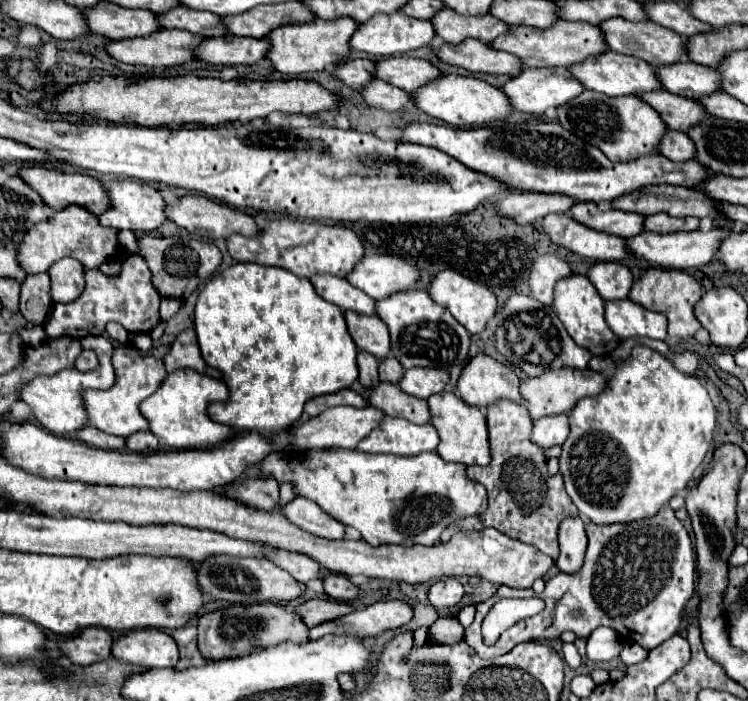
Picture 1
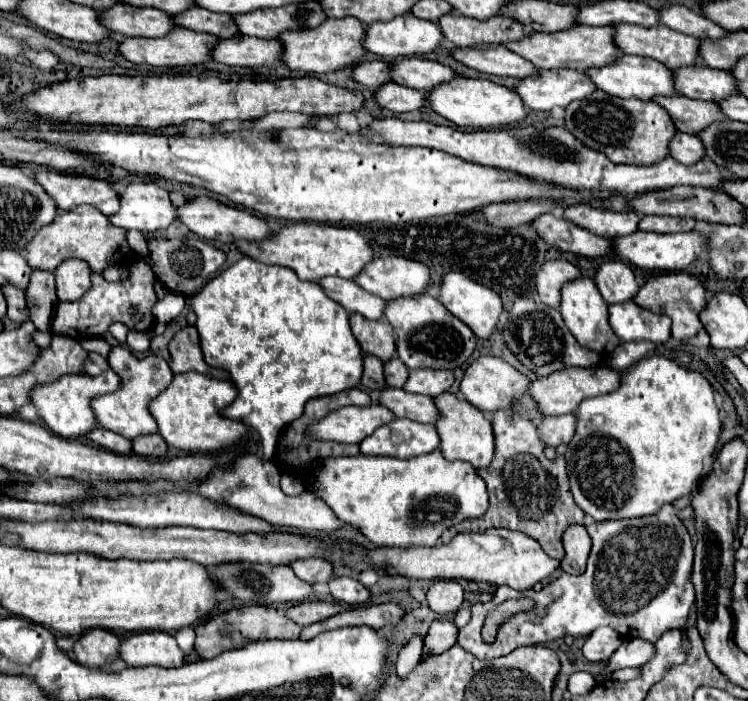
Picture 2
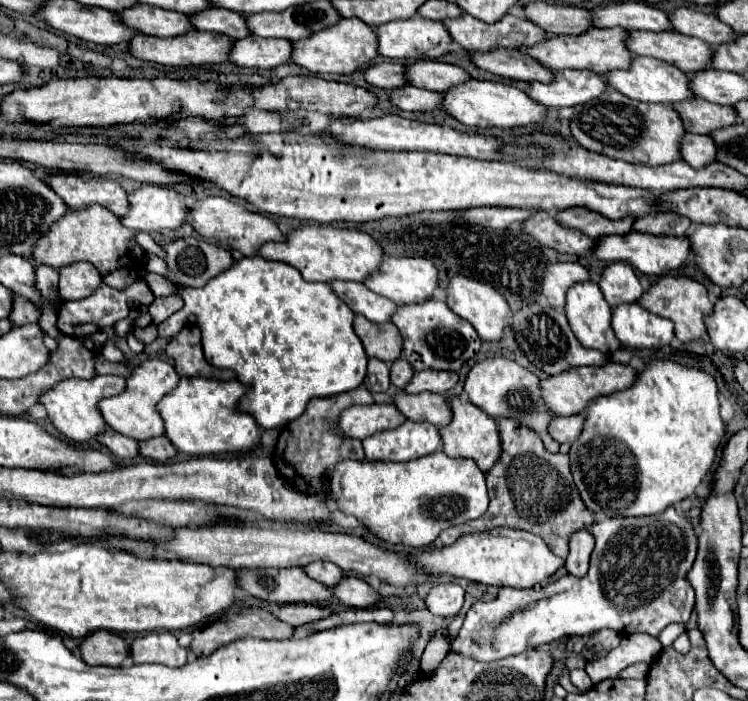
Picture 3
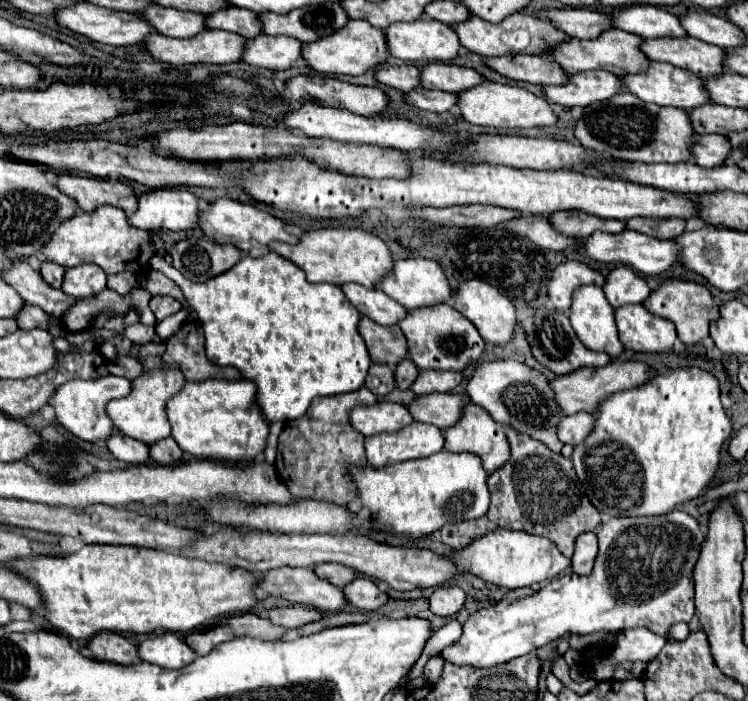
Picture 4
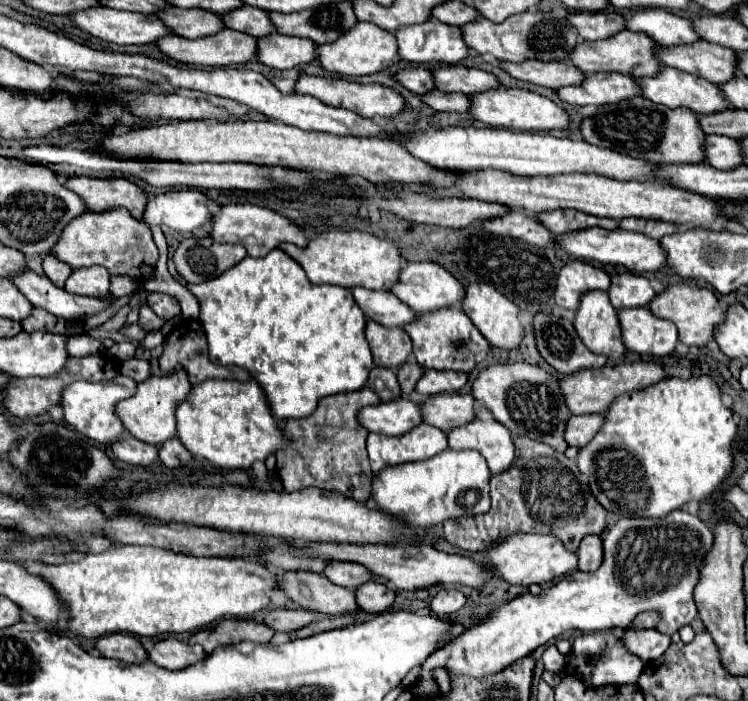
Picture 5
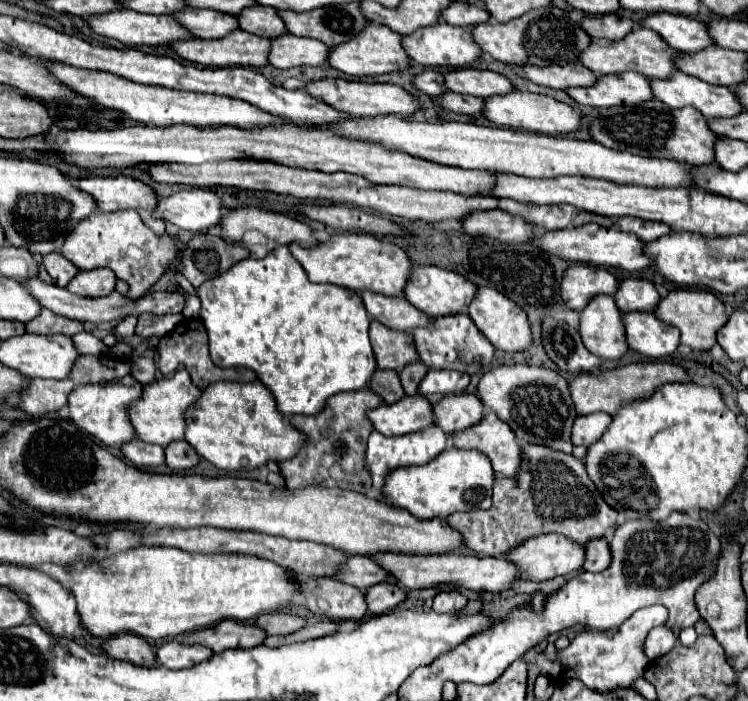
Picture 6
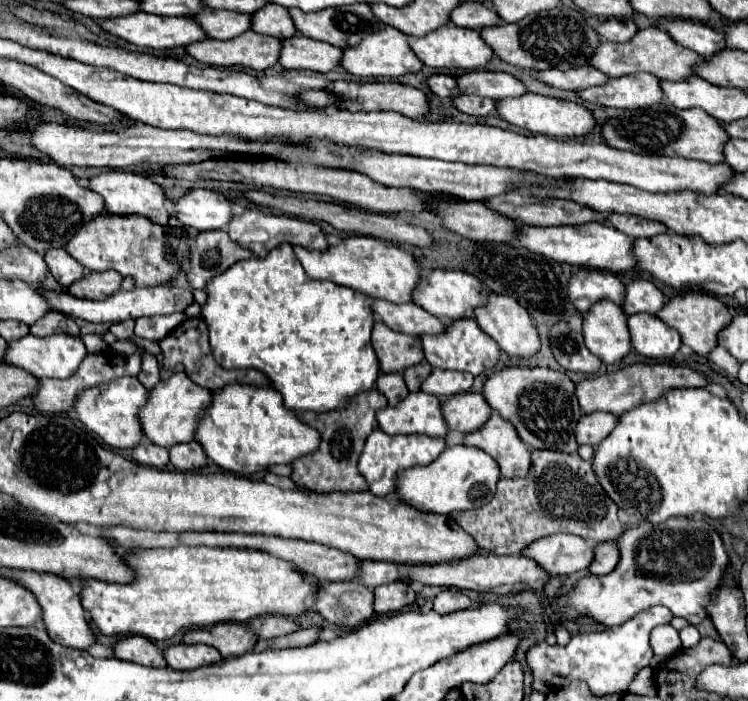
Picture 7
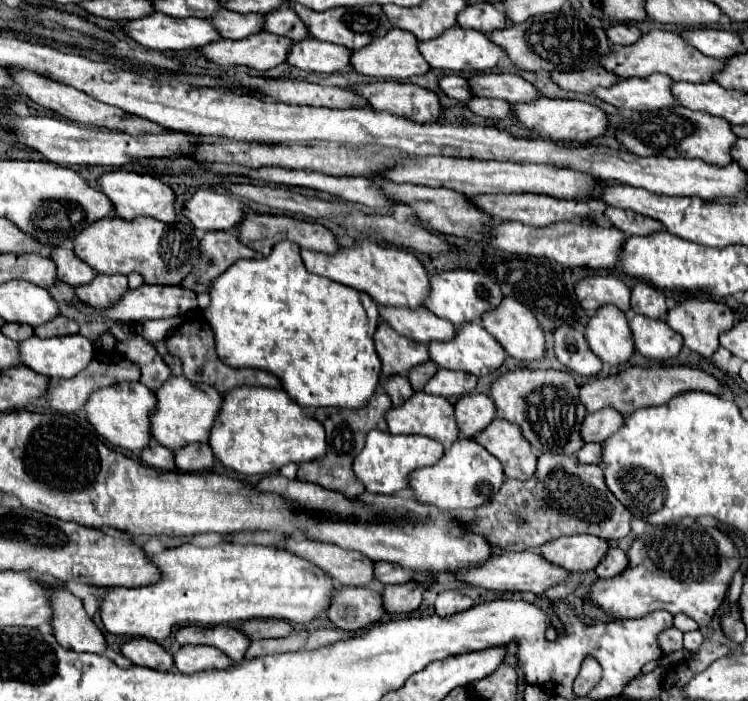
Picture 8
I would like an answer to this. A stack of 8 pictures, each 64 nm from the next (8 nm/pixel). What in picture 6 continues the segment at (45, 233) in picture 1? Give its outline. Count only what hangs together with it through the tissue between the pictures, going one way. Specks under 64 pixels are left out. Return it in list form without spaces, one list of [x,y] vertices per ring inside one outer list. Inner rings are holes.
[[[94,210],[86,220],[80,220],[68,232],[60,254],[70,260],[78,270],[92,270],[102,266],[110,268],[116,278],[130,284],[128,298],[140,298],[160,280],[160,276],[176,260],[178,248],[172,236],[164,234],[162,238],[158,238],[132,210],[118,210],[108,214]]]

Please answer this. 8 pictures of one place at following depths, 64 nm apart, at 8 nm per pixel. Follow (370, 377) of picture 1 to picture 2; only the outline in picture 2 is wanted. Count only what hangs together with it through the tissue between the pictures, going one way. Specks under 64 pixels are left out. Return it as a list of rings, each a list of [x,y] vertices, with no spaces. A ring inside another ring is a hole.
[[[370,354],[364,356],[362,384],[364,384],[366,390],[382,390],[382,388],[386,388],[384,372],[382,372],[382,362],[376,356],[370,356]]]

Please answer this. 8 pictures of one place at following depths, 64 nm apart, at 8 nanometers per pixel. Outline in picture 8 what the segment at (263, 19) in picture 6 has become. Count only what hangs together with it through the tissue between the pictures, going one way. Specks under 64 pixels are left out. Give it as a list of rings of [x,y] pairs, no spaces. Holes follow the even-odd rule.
[[[278,6],[276,10],[264,14],[264,32],[286,36],[290,40],[304,40],[308,32],[304,32],[304,24],[296,20],[296,14],[288,6]]]

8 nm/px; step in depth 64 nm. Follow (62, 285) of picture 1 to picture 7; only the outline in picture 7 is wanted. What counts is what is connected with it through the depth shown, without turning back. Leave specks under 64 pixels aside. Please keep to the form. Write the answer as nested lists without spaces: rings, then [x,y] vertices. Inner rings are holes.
[[[106,270],[106,272],[88,272],[84,274],[84,278],[76,280],[68,292],[72,296],[78,298],[86,298],[86,300],[104,300],[108,298],[112,292],[120,290],[122,284],[122,276],[116,270]]]

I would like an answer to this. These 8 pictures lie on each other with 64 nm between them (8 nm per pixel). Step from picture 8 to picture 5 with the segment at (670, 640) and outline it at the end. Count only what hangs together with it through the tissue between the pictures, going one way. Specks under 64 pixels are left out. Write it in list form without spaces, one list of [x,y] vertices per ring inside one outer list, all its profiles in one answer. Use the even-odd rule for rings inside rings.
[[[630,628],[628,632],[624,632],[624,644],[628,652],[636,654],[642,662],[648,664],[664,654],[664,650],[670,646],[670,636],[664,636],[654,628],[650,630]]]

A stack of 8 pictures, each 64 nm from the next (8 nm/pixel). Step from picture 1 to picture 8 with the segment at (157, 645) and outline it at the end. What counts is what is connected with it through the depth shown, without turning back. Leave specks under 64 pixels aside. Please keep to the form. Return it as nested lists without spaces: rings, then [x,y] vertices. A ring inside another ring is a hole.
[[[180,646],[180,650],[172,658],[174,666],[184,674],[206,668],[228,668],[230,662],[224,652],[212,646]]]

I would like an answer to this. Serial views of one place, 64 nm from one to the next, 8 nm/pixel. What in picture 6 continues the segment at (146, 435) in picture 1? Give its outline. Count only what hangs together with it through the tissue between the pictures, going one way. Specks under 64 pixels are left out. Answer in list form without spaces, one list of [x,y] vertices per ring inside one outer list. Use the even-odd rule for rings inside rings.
[[[184,440],[170,442],[164,450],[164,456],[166,456],[166,464],[172,470],[186,470],[186,468],[192,468],[198,464],[196,450],[190,448],[188,442],[184,442]]]

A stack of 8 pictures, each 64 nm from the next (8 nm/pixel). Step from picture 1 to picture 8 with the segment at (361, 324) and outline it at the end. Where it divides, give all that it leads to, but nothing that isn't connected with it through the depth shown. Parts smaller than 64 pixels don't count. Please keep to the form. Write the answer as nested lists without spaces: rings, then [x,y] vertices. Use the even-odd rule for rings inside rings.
[[[380,322],[374,332],[374,346],[380,356],[384,376],[394,376],[394,374],[406,376],[410,368],[428,360],[426,344],[400,336],[384,322]]]

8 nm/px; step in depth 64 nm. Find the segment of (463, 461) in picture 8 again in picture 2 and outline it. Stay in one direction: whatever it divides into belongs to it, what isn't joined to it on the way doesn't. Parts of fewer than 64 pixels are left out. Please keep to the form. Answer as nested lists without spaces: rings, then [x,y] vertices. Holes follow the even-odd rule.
[[[440,450],[406,460],[364,454],[322,458],[308,472],[308,482],[308,488],[324,500],[342,522],[356,526],[374,546],[434,546],[446,528],[468,518],[478,518],[488,508],[486,484],[480,480],[472,464],[444,460]]]

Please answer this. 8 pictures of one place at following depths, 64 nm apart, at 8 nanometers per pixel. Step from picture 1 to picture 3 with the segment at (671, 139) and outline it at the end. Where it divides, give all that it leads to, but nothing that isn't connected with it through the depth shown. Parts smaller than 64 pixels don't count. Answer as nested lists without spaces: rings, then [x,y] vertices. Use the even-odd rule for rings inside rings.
[[[684,134],[682,140],[680,140],[680,156],[692,168],[700,168],[704,164],[710,164],[712,152],[716,152],[716,146],[706,136]]]

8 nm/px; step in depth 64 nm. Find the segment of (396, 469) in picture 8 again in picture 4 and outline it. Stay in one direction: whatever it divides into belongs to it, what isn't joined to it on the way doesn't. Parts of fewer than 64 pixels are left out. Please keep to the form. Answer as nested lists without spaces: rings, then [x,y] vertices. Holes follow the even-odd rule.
[[[412,422],[400,432],[368,436],[364,446],[368,464],[380,468],[394,462],[426,458],[430,454],[436,454],[444,448],[444,438],[442,430],[438,430],[436,426]]]

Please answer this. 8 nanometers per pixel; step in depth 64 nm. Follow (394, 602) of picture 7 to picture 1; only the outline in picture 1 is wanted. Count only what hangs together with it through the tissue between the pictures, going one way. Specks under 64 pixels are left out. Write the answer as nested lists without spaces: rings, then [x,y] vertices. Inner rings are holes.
[[[336,574],[322,578],[322,588],[326,594],[330,594],[330,598],[342,602],[350,602],[358,596],[358,588],[352,582],[348,582],[344,576],[336,576]]]

